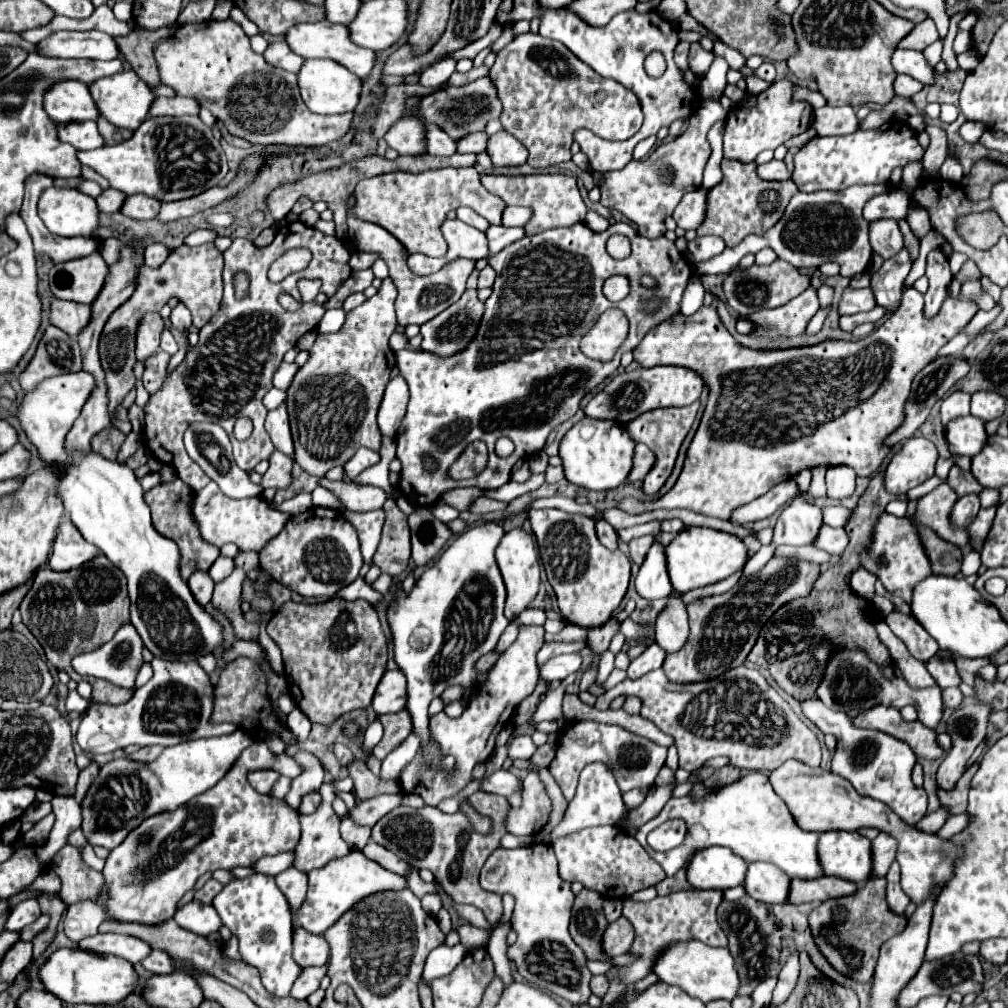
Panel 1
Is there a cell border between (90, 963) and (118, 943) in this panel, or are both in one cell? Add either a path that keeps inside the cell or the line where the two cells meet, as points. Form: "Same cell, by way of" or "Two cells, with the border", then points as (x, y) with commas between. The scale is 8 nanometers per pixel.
Two cells, with the border (79, 949), (89, 950), (90, 952), (95, 952), (96, 954), (119, 956), (120, 958), (123, 958), (125, 961), (131, 962), (134, 965)

